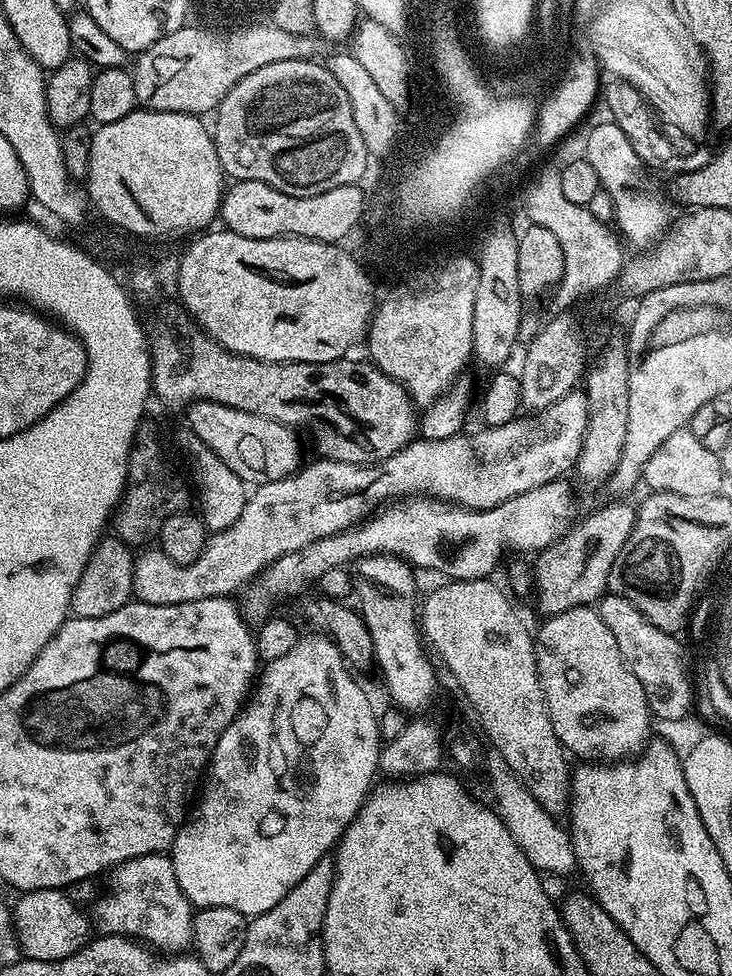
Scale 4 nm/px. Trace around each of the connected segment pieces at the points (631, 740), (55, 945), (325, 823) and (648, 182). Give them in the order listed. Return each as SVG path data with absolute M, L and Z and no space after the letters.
M592 606L571 608L543 622L534 632L536 661L544 701L560 745L580 762L619 762L643 753L650 740L648 731L654 725L654 717L648 711L642 682L628 669L622 650L618 650L618 642L614 642L614 634L602 622L599 611Z
M59 888L34 890L23 893L20 901L12 908L12 924L16 927L16 937L21 953L30 960L61 960L84 947L90 939L90 920L68 897L67 891Z
M324 634L312 636L309 640L297 639L294 650L290 650L290 654L263 665L250 699L234 718L234 722L230 722L230 726L226 726L222 738L218 738L216 748L212 751L212 759L206 769L206 779L203 781L194 814L189 815L181 824L170 849L178 886L182 886L182 894L186 894L193 909L226 906L230 910L238 910L243 916L249 918L258 914L266 914L266 910L278 906L278 902L282 902L282 898L286 898L286 894L290 894L290 890L294 890L294 886L298 886L298 882L302 882L302 878L306 878L306 874L310 874L314 862L329 855L339 844L340 837L352 825L352 820L358 815L360 807L363 806L369 792L374 787L372 779L378 776L382 747L378 712L372 709L372 704L368 701L363 686L354 677L356 676L345 663L338 646Z
M615 122L607 123L596 124L589 130L582 156L590 162L590 166L594 166L594 171L600 179L601 189L613 199L614 224L619 235L627 243L629 240L636 250L644 250L655 245L656 241L668 231L674 220L673 205L665 189L663 192L659 182L652 177L655 175L648 165L642 162L642 158L638 158L634 146L630 146L630 138L622 134L622 130Z

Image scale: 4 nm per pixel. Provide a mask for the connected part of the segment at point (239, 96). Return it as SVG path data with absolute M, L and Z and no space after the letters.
M315 59L270 62L254 70L254 74L246 74L222 98L214 113L216 125L213 123L210 131L225 177L233 181L266 182L266 186L287 196L326 194L326 190L363 181L370 154L362 142L362 134L358 134L358 126L354 126L350 98L338 86L338 78L323 63L316 63Z

